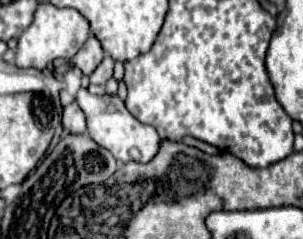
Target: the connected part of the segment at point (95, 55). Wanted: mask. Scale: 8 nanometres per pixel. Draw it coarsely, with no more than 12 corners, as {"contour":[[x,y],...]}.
{"contour":[[91,35],[71,59],[83,75],[91,75],[101,63],[99,39]]}

